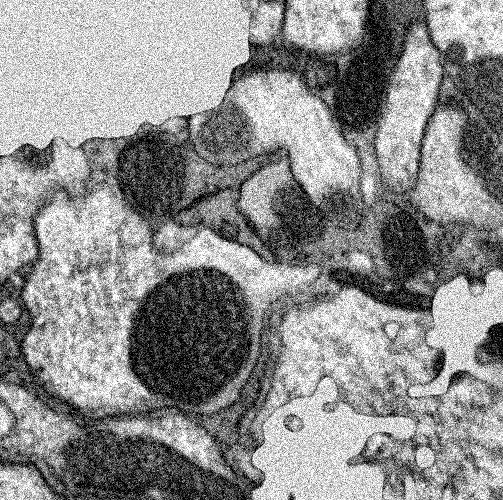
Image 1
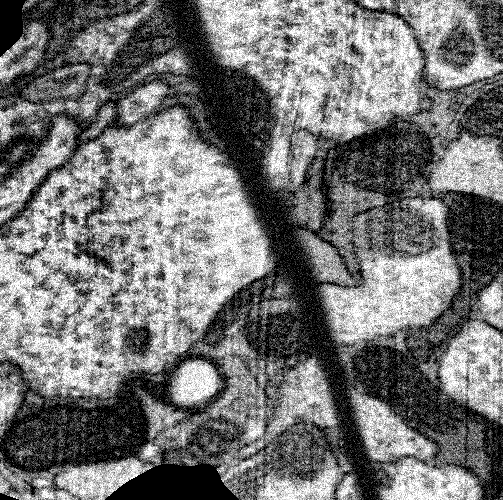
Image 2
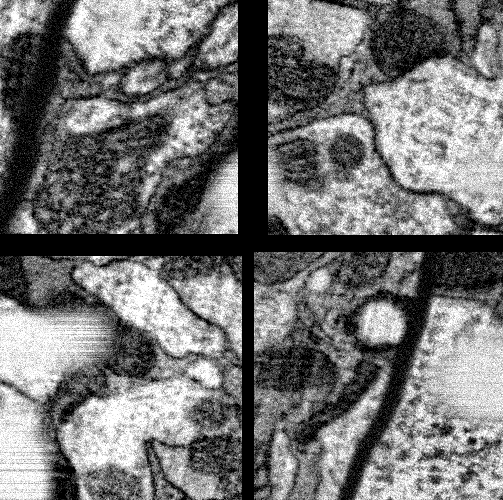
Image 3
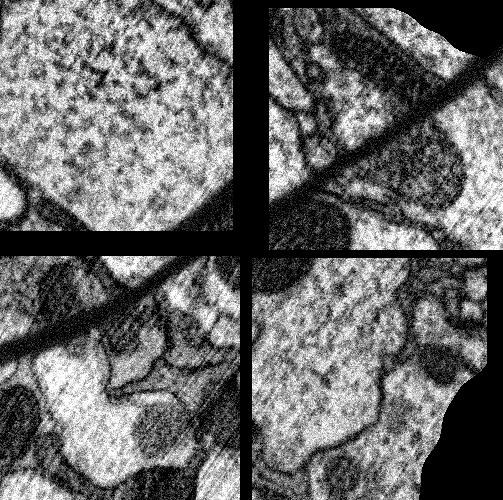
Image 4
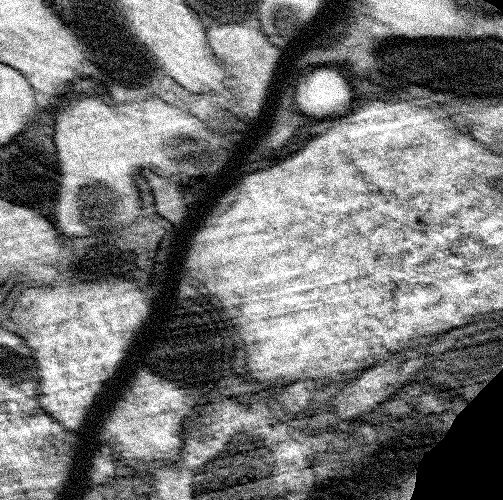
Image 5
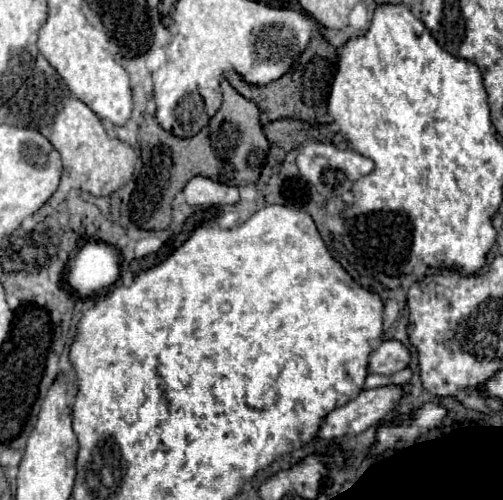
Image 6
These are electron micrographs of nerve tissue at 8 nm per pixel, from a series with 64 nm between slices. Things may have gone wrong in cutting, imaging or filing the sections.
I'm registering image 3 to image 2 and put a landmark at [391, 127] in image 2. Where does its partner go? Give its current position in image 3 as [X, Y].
[410, 77]

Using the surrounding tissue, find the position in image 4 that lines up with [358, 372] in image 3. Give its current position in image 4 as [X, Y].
[47, 212]

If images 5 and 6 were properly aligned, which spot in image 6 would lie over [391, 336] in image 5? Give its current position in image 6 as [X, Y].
[287, 419]

